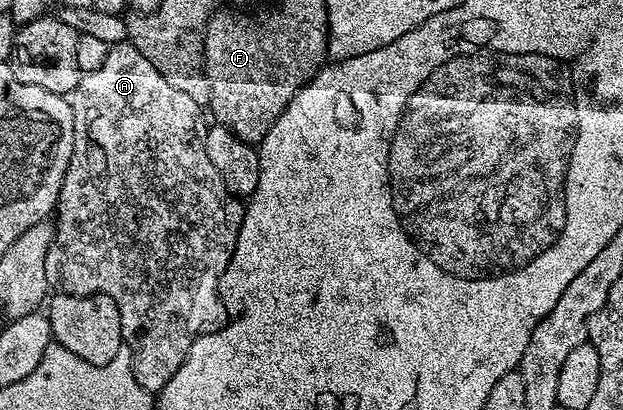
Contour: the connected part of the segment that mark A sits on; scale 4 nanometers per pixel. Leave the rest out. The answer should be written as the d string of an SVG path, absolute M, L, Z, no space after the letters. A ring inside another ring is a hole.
M128 40L111 43L102 68L80 75L78 84L70 95L70 101L74 112L74 148L68 165L68 177L62 180L60 200L56 203L55 213L60 214L60 219L55 219L54 240L50 244L50 252L46 252L46 280L57 294L110 296L120 313L120 336L123 345L132 353L134 380L138 380L142 388L159 392L168 383L170 376L174 376L174 372L182 368L194 340L200 337L205 327L212 324L207 322L221 317L220 277L222 272L226 272L226 264L230 264L230 256L236 247L238 232L244 219L245 203L229 192L226 184L222 184L218 168L214 168L214 164L210 164L210 156L206 156L209 123L204 122L205 107L196 103L186 92L174 88Z

